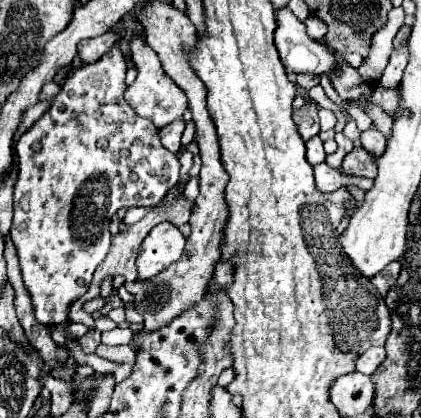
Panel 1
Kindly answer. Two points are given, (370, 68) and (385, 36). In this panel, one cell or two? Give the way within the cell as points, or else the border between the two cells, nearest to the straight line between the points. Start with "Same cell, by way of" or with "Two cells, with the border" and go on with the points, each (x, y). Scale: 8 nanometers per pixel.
Same cell, by way of (381, 52)

